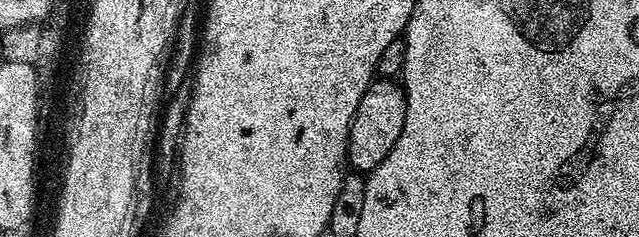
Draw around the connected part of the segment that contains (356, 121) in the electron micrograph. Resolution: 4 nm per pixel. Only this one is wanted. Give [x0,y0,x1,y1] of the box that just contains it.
[348,78,407,173]

